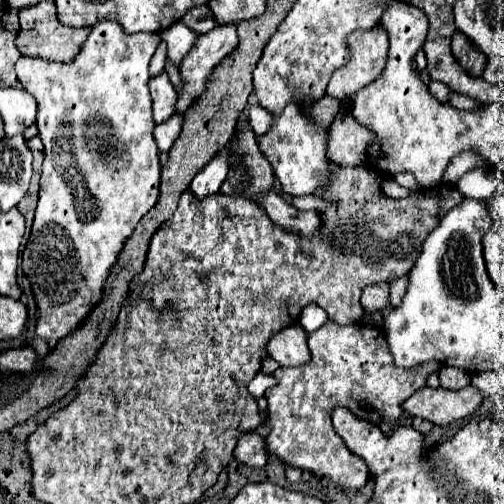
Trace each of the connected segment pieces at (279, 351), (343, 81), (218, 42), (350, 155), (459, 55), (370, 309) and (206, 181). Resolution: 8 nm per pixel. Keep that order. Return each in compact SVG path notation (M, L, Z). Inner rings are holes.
M289 325L275 333L267 343L267 353L281 367L305 365L311 357L307 347L307 333L301 325Z
M375 25L375 29L351 33L347 37L347 47L349 61L333 73L333 79L327 85L327 95L339 101L363 89L363 85L371 83L383 71L389 39L387 33L379 25Z
M219 25L219 27L211 29L209 33L197 37L195 45L191 47L191 51L187 53L187 57L183 57L183 63L179 65L181 79L183 79L183 89L177 93L177 103L175 103L175 111L177 113L183 115L205 93L203 89L205 89L205 85L207 85L213 69L217 65L221 65L225 61L225 57L237 49L237 43L239 41L237 41L237 29L235 29L235 25L225 25L225 27Z
M339 113L329 127L327 157L335 165L363 165L369 143L371 133L367 133L357 121L349 121L349 113Z
M457 33L453 35L453 43L451 43L451 51L455 55L455 59L459 61L459 65L473 77L481 77L483 75L483 69L485 69L485 55L473 47L469 43L469 39L463 35L463 33Z
M387 283L367 285L361 295L361 305L363 309L367 309L367 313L383 313L385 309L391 309L389 285Z
M223 149L223 153L219 153L217 157L213 157L193 179L191 183L191 193L195 199L203 199L209 195L219 193L219 187L223 185L225 177L229 173L229 165L227 165L227 149Z

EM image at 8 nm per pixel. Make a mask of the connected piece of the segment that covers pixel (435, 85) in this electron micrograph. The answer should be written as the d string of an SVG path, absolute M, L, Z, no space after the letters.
M431 81L431 83L429 83L429 93L431 93L437 101L441 101L441 103L445 103L445 101L449 99L449 95L451 95L451 91L447 91L445 85L439 85L439 81Z

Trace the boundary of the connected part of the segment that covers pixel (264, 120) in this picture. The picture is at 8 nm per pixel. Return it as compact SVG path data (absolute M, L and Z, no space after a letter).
M251 105L251 107L247 109L247 117L249 117L249 121L251 121L253 131L255 131L255 135L257 135L257 137L265 135L265 133L271 129L273 115L271 115L271 113L267 113L261 105Z

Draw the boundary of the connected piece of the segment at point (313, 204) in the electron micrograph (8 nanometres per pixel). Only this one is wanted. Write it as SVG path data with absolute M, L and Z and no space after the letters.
M301 195L301 197L295 197L291 203L299 211L311 211L313 209L322 211L331 207L332 204L333 202L327 202L317 195Z

